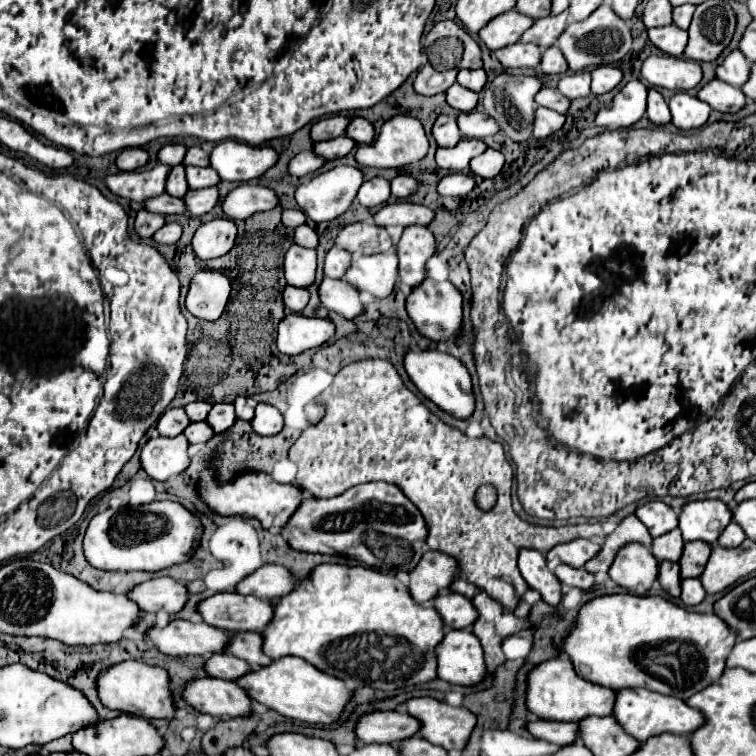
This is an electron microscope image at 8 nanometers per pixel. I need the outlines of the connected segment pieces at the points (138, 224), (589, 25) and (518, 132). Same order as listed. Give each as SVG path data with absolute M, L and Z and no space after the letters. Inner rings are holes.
M139 210L135 218L135 230L141 238L151 238L159 228L163 228L165 216L163 214L153 214L149 210Z
M607 4L599 6L587 20L573 22L567 26L567 32L559 36L557 46L569 62L569 70L579 72L589 66L605 66L619 62L631 50L631 28L621 20Z
M499 74L493 82L483 88L483 106L485 114L495 118L501 126L501 132L515 142L525 142L533 132L533 114L535 114L535 94L541 90L543 82L535 76L509 76Z

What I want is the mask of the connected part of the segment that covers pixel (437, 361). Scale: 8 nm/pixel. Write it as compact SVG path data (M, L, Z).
M411 350L405 356L405 370L407 370L409 378L413 380L413 384L417 386L417 390L425 398L435 402L441 410L445 410L447 414L451 414L457 420L467 420L473 416L475 396L473 396L473 388L471 388L471 376L459 358L453 358L451 354L437 352L437 350L425 350L425 352Z

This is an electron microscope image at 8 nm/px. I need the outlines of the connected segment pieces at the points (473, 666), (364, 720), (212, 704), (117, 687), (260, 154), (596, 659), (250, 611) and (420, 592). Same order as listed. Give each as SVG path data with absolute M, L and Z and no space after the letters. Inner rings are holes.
M451 630L437 648L437 674L457 686L475 686L485 680L483 646L471 630Z
M373 712L361 716L355 728L363 744L367 742L397 744L399 740L409 740L417 736L419 730L421 730L421 722L411 714L403 714L403 712Z
M199 678L187 684L185 700L199 712L221 718L251 716L251 698L235 682L221 678Z
M127 660L127 662L111 666L107 672L99 676L99 698L107 708L141 716L147 720L151 718L173 720L175 718L171 680L169 680L169 674L159 666L149 666L135 660Z
M223 140L211 152L211 168L217 170L221 180L249 182L263 176L279 160L271 146L249 146L237 140Z
M609 594L587 602L579 612L577 628L569 638L559 642L559 650L569 654L575 672L585 680L607 686L613 690L623 688L647 688L659 694L689 700L709 684L717 682L725 670L725 660L737 642L735 630L731 630L715 614L687 612L681 606L661 596L631 596L631 594Z
M221 592L199 604L201 618L229 632L261 632L273 620L273 604L243 596L237 592Z
M429 550L423 554L423 560L409 574L411 576L411 596L415 602L429 602L443 588L449 588L459 576L459 562L443 552Z

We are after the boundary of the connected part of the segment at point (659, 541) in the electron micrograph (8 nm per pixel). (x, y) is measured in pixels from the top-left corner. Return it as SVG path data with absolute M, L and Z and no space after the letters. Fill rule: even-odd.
M675 528L659 538L653 540L653 546L651 546L651 552L653 556L663 562L663 560L669 560L669 562L679 562L681 554L683 554L683 538L681 538L681 530Z

